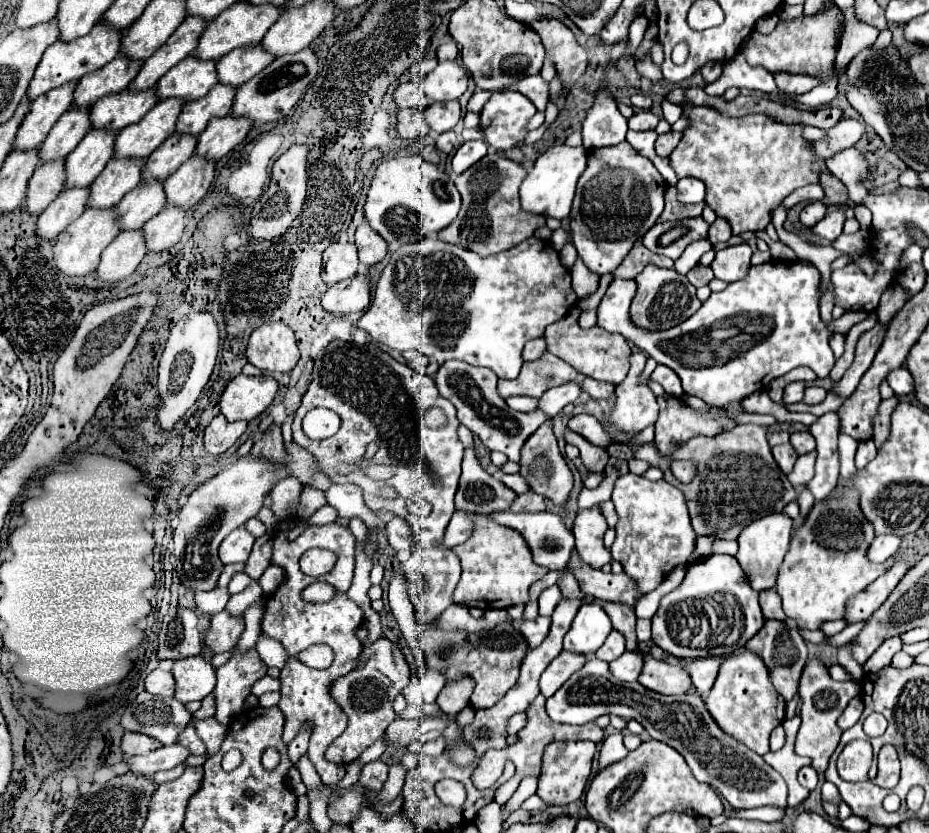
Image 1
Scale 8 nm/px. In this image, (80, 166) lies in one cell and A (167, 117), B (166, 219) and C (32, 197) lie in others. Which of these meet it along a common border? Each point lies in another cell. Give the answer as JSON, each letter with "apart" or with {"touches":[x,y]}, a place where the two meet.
{"A":{"touches":[113,146]},"B":"apart","C":{"touches":[64,174]}}

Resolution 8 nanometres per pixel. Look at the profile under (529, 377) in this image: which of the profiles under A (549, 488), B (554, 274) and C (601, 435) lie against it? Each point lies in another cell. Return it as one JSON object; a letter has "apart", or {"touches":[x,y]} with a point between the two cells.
{"A":"apart","B":{"touches":[513,378]},"C":"apart"}

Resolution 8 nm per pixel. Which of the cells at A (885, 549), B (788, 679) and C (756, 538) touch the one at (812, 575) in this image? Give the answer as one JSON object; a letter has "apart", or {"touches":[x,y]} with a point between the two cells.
{"A":{"touches":[868,555]},"B":{"touches":[793,623]},"C":{"touches":[785,554]}}

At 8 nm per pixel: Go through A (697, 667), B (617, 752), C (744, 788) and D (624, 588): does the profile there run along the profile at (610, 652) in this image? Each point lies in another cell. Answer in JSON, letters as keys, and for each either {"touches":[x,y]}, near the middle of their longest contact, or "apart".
{"A":"apart","B":"apart","C":{"touches":[600,659]},"D":"apart"}

